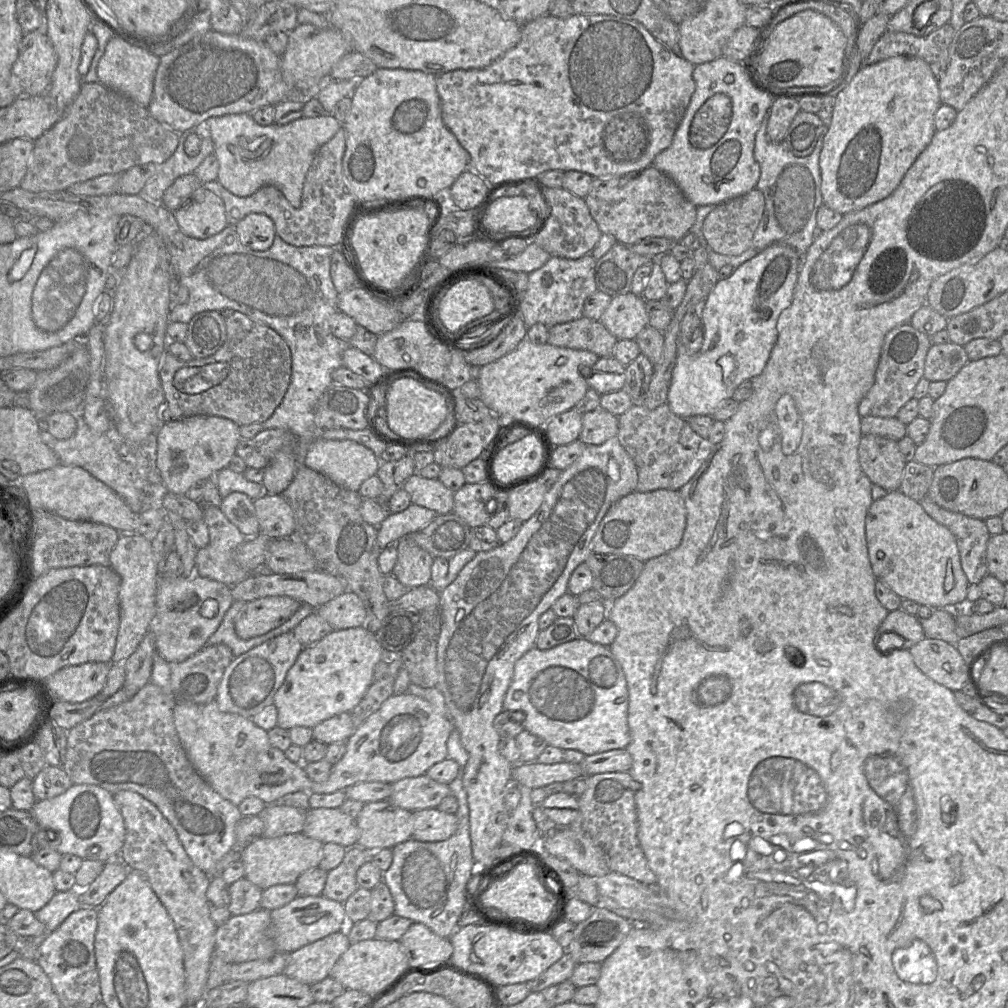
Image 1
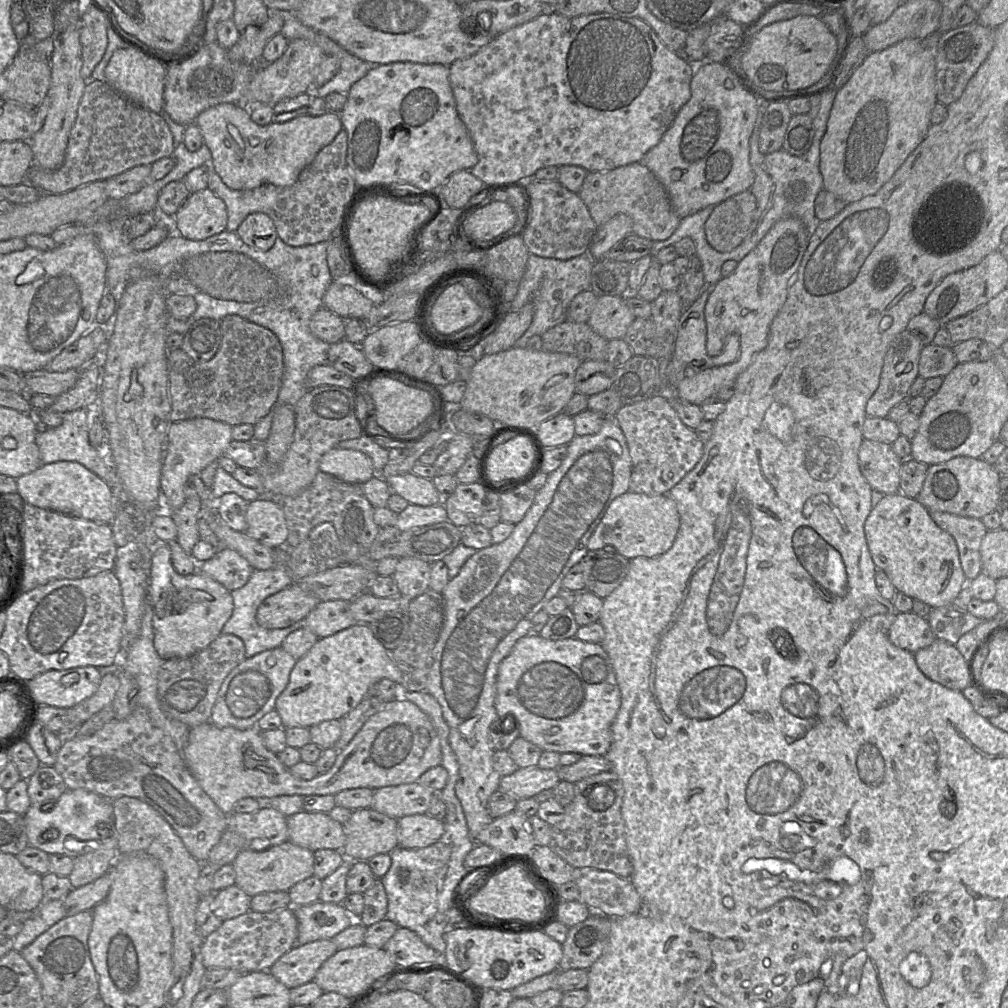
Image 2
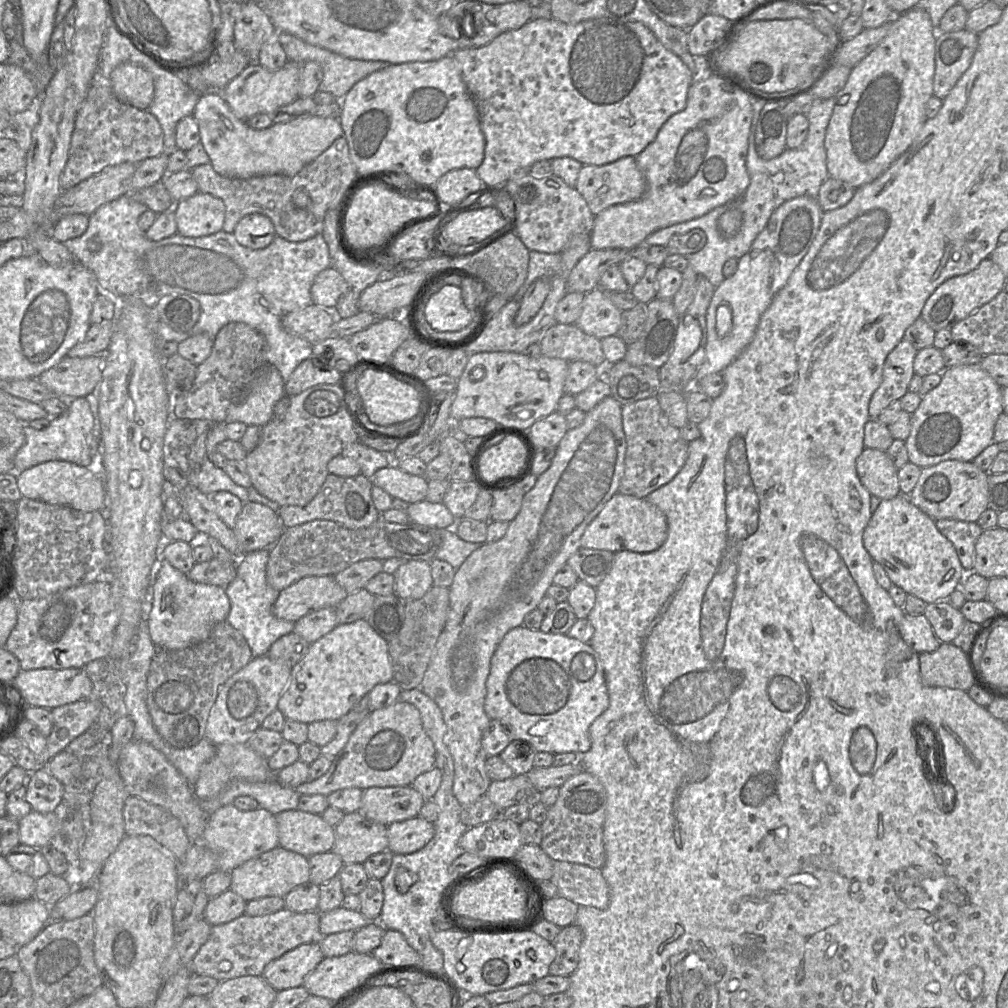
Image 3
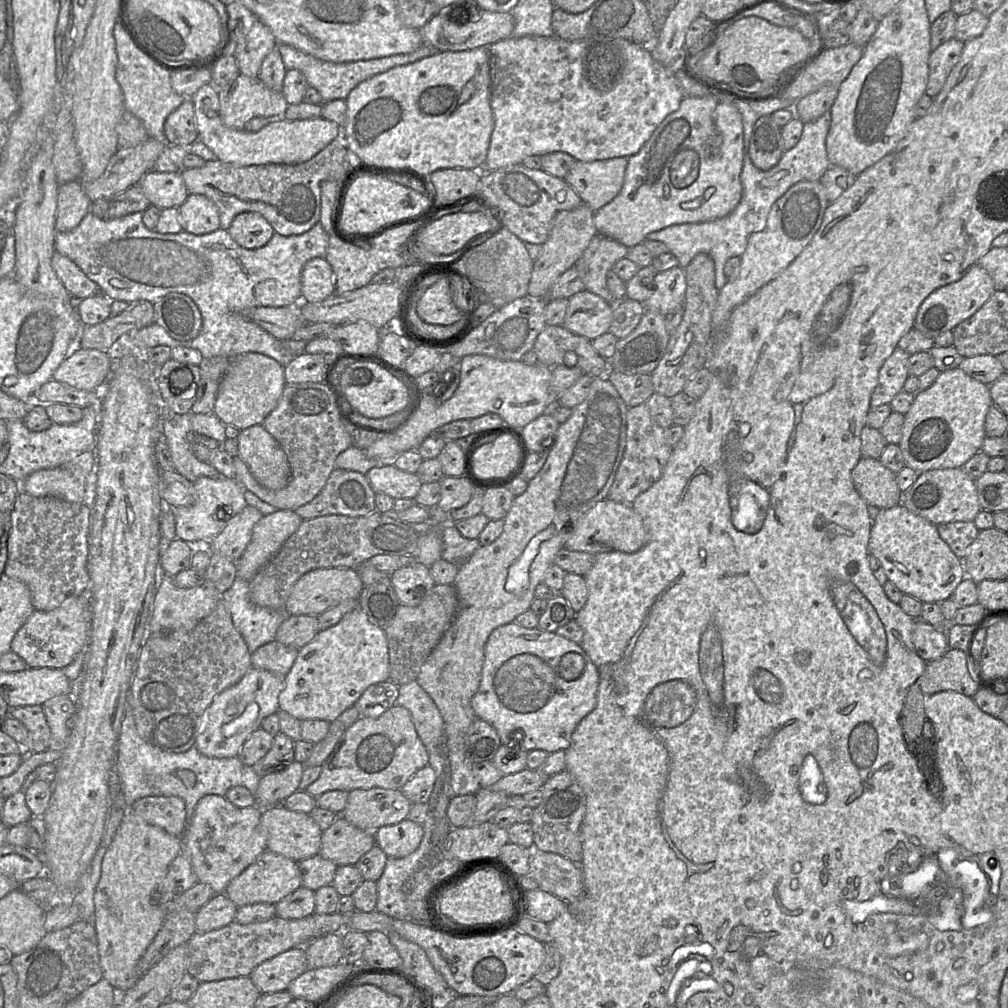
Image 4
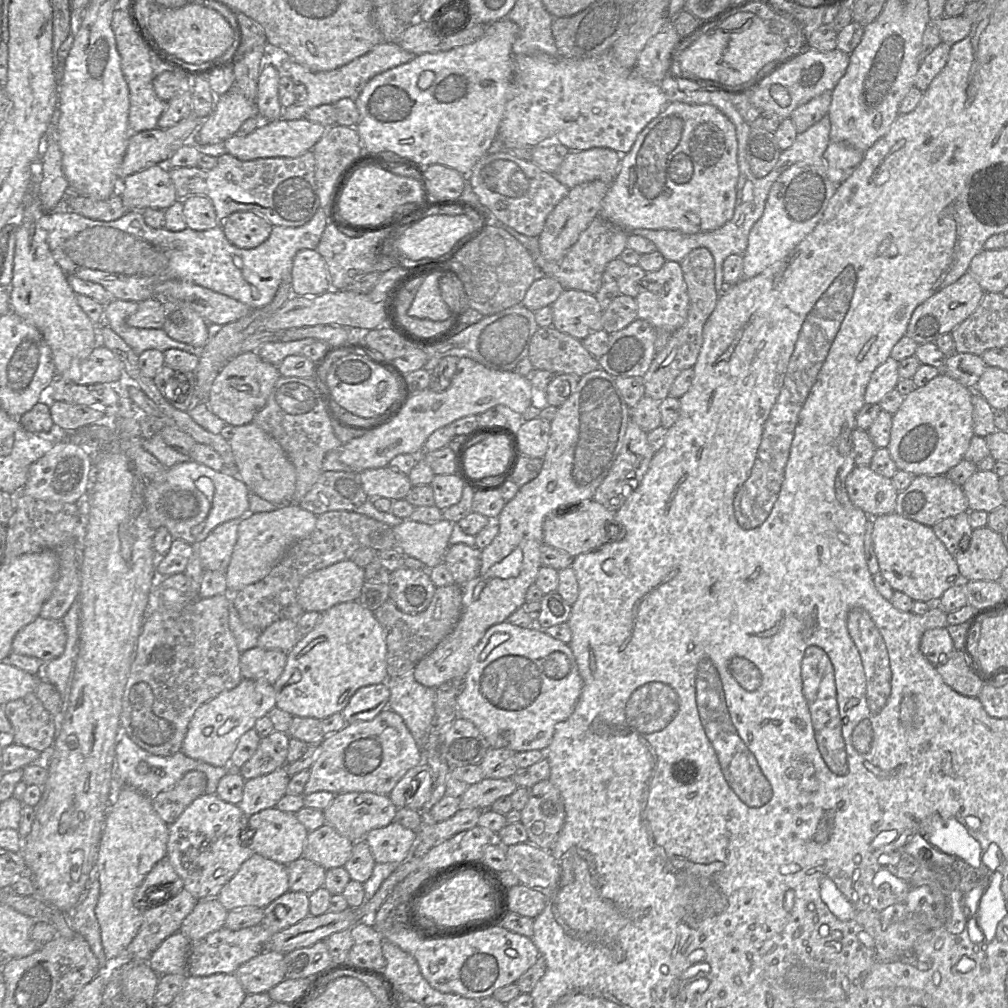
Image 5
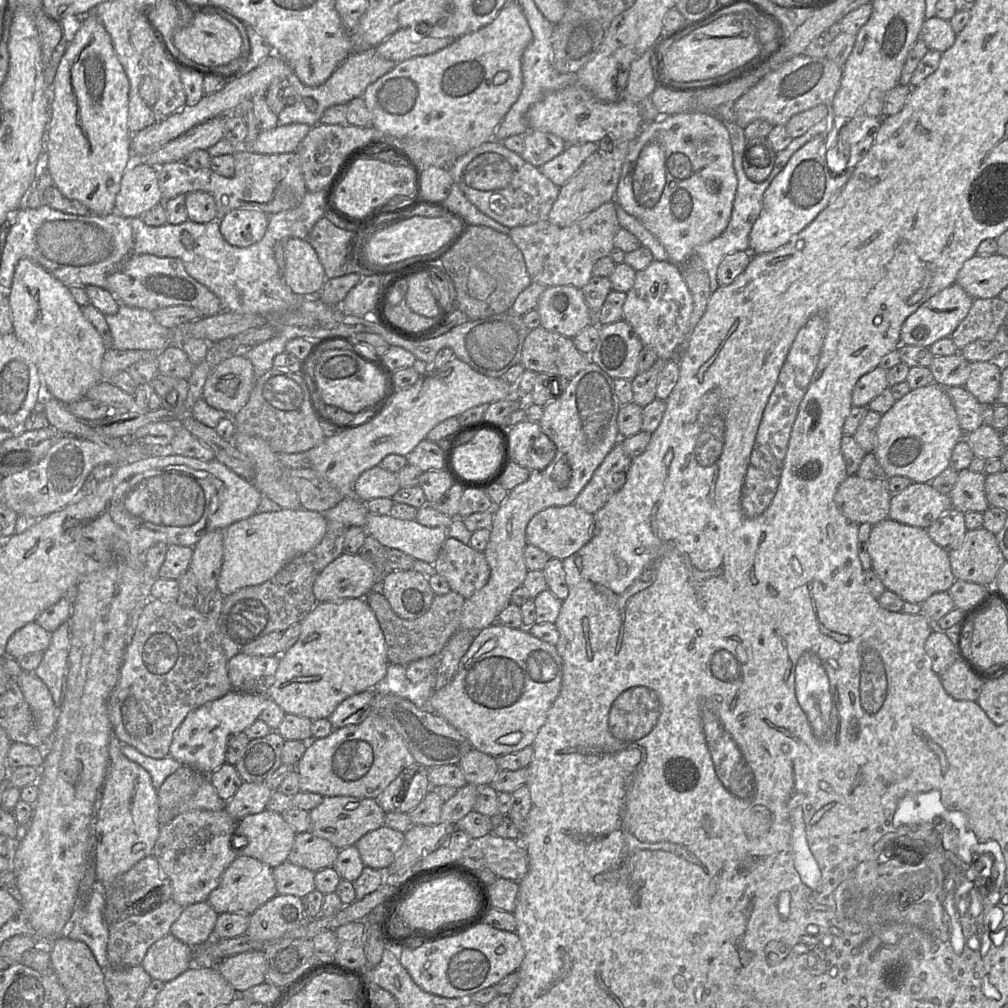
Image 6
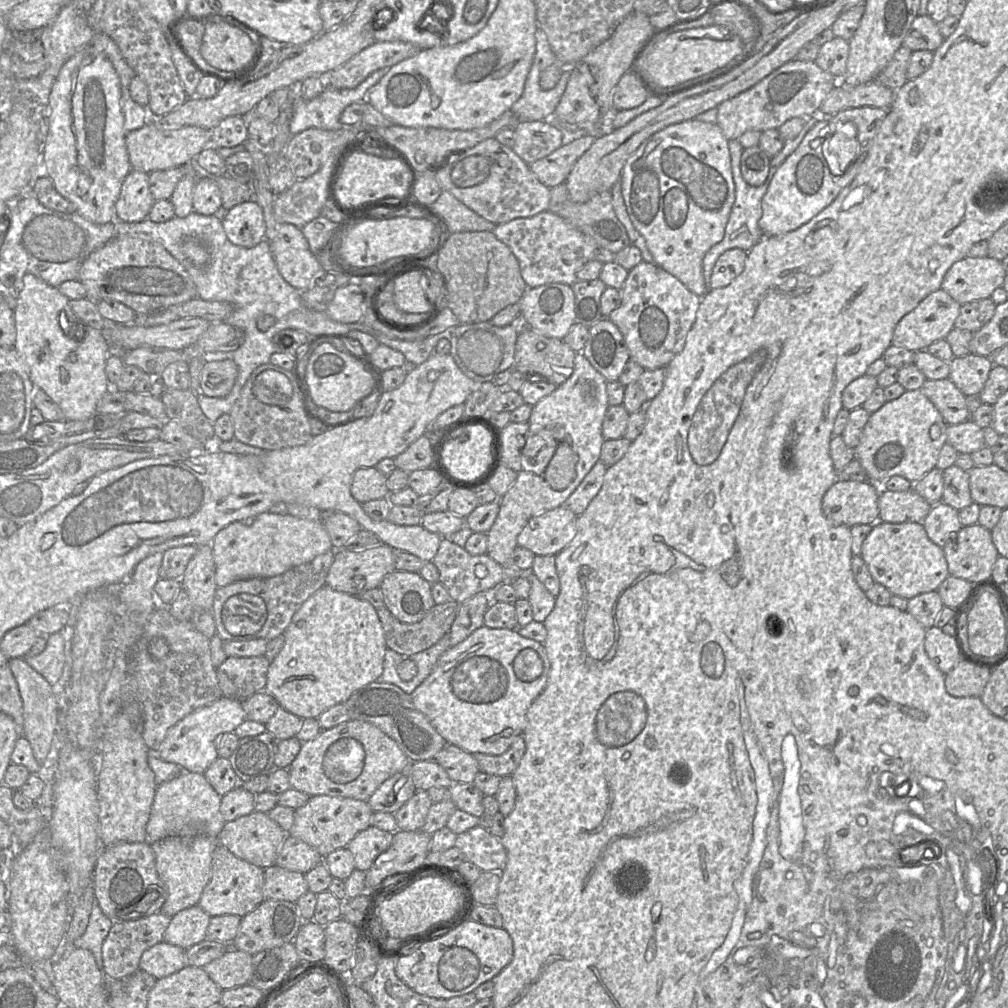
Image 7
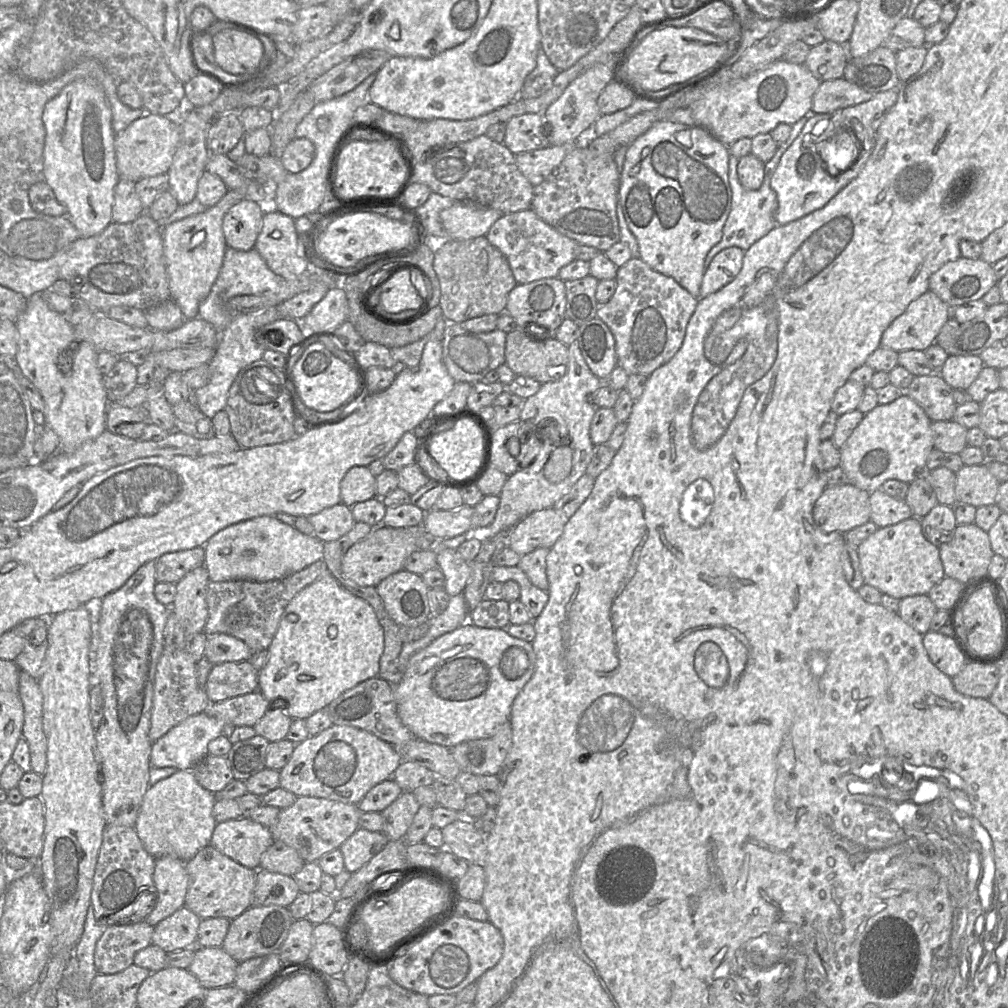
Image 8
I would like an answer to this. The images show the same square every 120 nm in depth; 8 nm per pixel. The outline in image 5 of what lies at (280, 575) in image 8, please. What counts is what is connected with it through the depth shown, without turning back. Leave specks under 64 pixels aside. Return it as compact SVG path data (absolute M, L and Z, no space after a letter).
M300 504L279 506L275 511L246 514L238 526L238 539L230 563L225 571L227 592L237 593L246 586L265 578L298 540L308 536L315 528L317 516L300 507Z

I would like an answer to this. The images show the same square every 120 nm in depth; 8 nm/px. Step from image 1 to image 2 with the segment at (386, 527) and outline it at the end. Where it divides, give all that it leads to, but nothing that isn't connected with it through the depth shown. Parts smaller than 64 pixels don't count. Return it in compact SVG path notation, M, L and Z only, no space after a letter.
M442 503L432 506L409 504L398 514L396 527L402 531L448 521L445 506Z

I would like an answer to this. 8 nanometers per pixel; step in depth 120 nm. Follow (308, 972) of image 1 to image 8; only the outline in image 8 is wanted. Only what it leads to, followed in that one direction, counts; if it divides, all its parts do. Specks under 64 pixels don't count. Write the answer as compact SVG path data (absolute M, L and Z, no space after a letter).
M196 947L193 961L187 969L205 989L211 989L233 985L238 964L222 947Z

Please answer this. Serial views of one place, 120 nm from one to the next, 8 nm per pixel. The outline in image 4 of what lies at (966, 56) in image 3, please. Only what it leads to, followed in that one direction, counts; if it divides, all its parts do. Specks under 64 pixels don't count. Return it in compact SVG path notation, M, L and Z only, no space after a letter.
M952 38L931 52L928 65L929 75L925 93L935 98L942 90L947 77L960 60L964 43Z

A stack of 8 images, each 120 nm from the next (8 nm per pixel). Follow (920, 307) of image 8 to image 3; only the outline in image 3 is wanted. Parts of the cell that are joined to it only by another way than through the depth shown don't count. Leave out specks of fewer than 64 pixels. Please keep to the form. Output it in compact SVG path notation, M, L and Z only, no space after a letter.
M989 257L985 258L969 273L951 277L939 285L925 302L921 317L936 332L950 329L1004 290L1006 280L1000 267Z

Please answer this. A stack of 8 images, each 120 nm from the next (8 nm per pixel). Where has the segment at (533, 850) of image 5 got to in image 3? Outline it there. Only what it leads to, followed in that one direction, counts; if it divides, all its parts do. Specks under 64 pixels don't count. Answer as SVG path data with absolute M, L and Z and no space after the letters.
M554 861L550 881L557 887L560 897L566 898L578 906L595 907L600 910L608 907L609 888L600 869L583 864Z

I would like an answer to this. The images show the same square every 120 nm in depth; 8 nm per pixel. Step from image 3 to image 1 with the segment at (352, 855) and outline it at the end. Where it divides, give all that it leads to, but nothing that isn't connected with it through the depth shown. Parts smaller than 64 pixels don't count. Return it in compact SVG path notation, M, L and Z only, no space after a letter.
M389 800L365 804L355 820L359 829L357 845L371 853L383 848L392 849L397 844L412 838L412 812L395 806Z

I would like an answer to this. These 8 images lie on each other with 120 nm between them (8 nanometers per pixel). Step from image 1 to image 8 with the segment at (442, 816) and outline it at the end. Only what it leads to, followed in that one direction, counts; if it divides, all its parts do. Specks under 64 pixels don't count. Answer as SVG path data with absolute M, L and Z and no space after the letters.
M358 828L339 847L343 854L345 870L354 873L369 862L388 843L382 832Z

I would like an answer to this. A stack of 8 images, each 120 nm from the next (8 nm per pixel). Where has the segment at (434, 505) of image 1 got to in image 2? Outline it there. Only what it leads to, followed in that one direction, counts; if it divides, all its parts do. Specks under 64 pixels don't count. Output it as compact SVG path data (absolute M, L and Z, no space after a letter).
M411 471L385 478L392 492L402 496L409 504L432 506L443 504L432 479L423 478Z

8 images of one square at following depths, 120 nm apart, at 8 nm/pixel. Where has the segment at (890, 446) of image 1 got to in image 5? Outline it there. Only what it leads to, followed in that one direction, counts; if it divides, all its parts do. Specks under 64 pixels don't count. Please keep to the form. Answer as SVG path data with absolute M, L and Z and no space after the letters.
M869 465L855 466L846 478L851 502L869 517L896 512L898 491L891 478L878 474Z

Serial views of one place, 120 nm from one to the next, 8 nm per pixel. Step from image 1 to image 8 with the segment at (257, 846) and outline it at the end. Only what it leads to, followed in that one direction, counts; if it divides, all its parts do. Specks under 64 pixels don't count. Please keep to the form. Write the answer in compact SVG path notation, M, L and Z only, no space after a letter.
M211 844L205 846L186 863L188 888L185 906L201 919L227 918L233 920L252 906L256 870L247 868L224 855Z

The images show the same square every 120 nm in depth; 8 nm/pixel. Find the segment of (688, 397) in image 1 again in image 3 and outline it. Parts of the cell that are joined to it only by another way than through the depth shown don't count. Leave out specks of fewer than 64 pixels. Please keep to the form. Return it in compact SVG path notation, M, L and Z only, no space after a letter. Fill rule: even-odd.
M799 196L785 201L771 214L748 252L738 259L735 273L724 278L714 289L706 312L705 359L698 367L693 387L697 388L697 383L705 376L721 373L750 344L762 314L808 252L820 227L821 217L822 210L815 198ZM719 306L727 306L732 314L732 329L725 337L717 334L716 313Z

